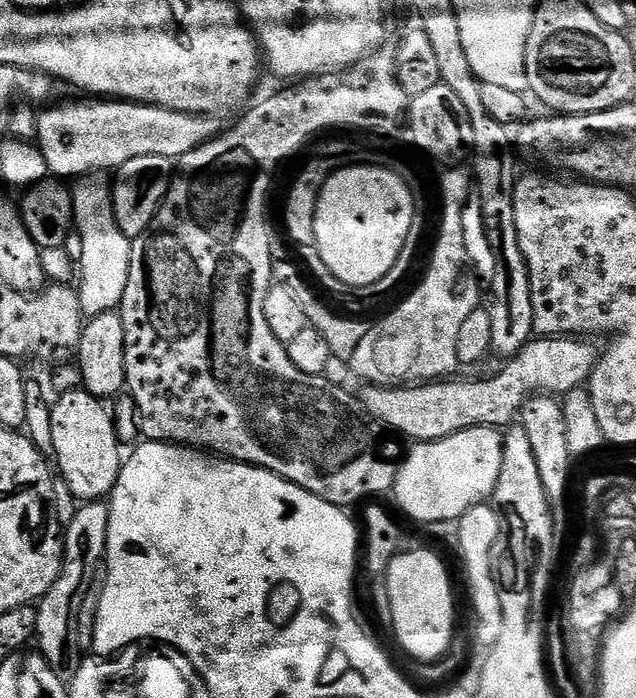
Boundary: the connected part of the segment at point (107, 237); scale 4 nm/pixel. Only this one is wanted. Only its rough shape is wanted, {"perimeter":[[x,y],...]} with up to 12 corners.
{"perimeter":[[72,188],[80,309],[119,309],[132,240],[112,189]]}

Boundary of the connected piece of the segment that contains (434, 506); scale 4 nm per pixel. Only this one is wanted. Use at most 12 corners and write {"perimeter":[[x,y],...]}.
{"perimeter":[[504,437],[416,444],[394,497],[412,520],[459,521],[502,474]]}

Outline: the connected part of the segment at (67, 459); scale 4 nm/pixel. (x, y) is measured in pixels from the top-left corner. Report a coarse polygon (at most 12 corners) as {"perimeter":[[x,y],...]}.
{"perimeter":[[83,388],[51,405],[59,477],[80,502],[123,464],[111,411]]}

